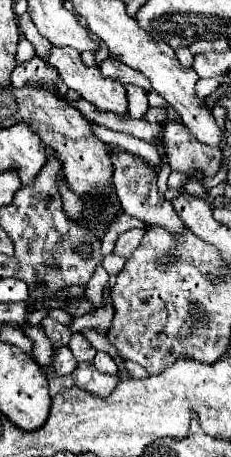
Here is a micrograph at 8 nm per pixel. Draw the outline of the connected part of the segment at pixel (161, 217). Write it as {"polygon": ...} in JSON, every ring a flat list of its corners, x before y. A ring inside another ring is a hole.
{"polygon":[[118,153,112,157,112,163,114,163,114,189,116,189,116,195,118,195,118,201,124,209,124,213,144,221,146,225,162,225,166,227,170,233,180,233,184,231,184,223,180,221,180,217,176,215,174,207,170,201,162,201,160,195,158,195,158,189,156,189,156,175,154,171,138,161,134,155,130,153]]}

